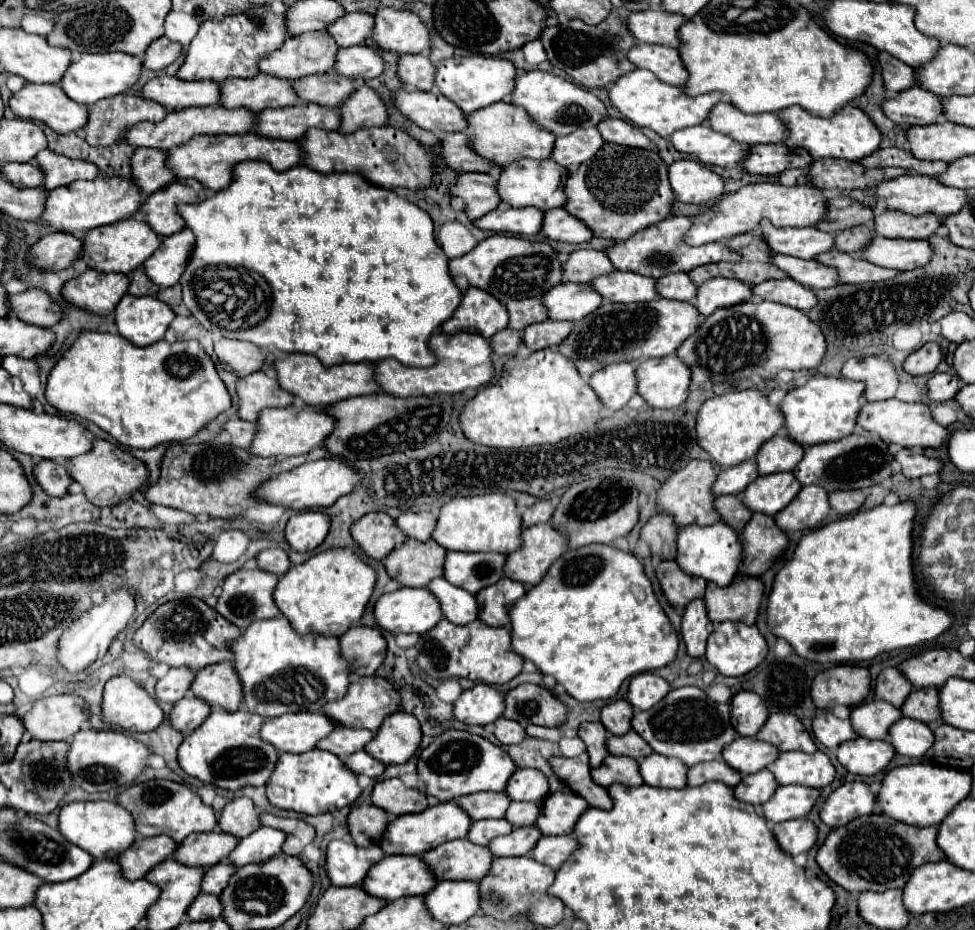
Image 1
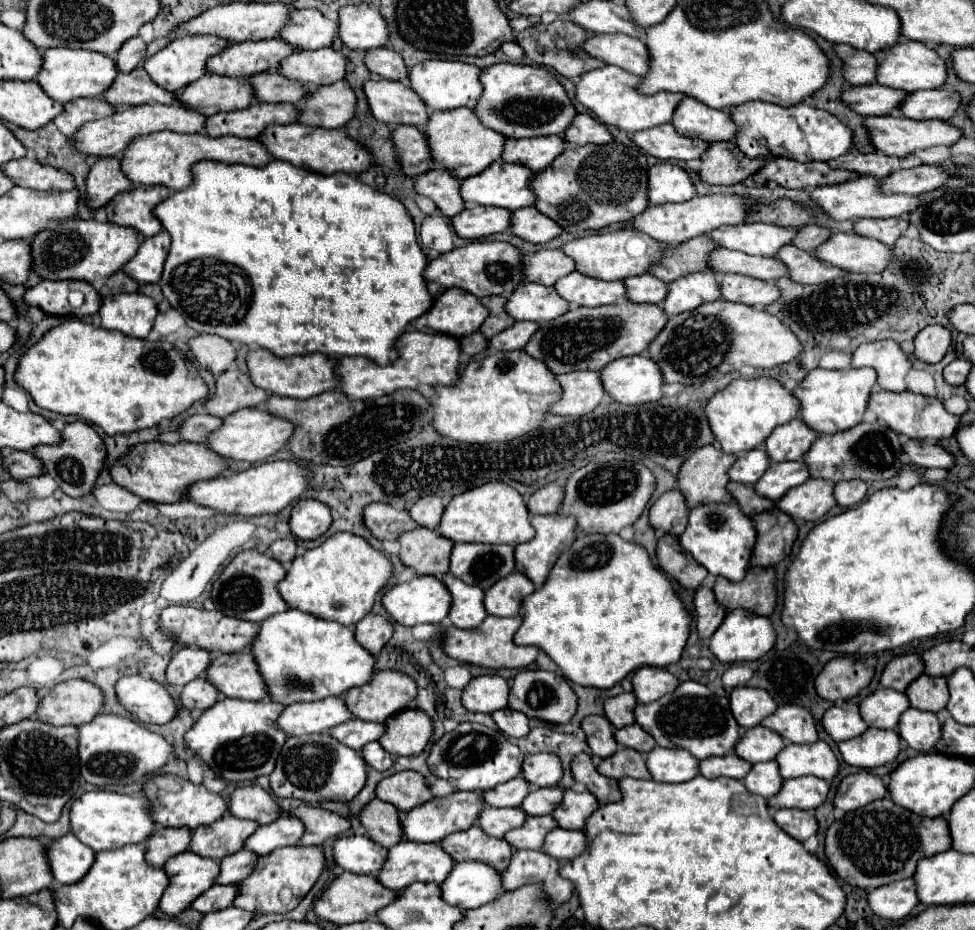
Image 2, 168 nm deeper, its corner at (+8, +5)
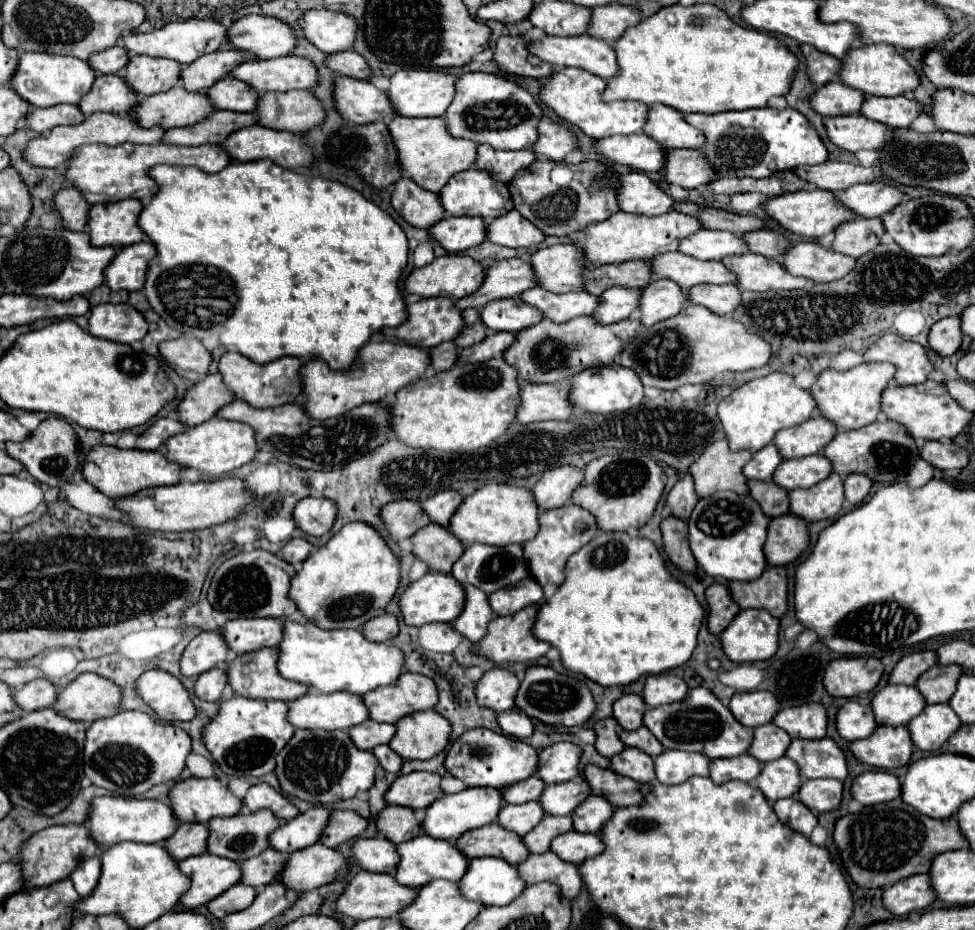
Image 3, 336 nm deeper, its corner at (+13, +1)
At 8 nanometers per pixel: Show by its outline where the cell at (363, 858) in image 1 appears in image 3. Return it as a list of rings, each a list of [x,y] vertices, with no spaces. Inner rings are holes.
[[[384,836],[376,838],[358,838],[354,842],[354,860],[368,872],[386,872],[394,874],[400,862],[396,846]]]

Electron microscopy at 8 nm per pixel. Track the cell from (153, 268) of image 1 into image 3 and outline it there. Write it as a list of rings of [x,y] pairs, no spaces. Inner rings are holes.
[[[138,242],[118,250],[114,260],[104,270],[104,282],[110,290],[142,290],[146,280],[148,262],[156,256],[150,242]]]

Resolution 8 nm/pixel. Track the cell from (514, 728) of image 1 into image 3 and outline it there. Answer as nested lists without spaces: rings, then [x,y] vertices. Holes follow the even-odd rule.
[[[518,708],[498,714],[498,722],[500,722],[502,730],[514,738],[528,738],[534,732],[532,720],[528,716],[524,716],[524,712],[520,712]]]

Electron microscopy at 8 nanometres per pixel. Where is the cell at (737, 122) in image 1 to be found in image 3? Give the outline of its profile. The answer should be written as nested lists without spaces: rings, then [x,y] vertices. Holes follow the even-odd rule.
[[[652,104],[648,108],[646,124],[642,128],[646,136],[656,140],[664,150],[672,148],[700,148],[704,136],[694,126],[686,124],[682,114],[664,104]]]

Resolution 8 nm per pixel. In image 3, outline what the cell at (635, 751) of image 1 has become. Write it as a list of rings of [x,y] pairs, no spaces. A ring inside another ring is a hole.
[[[642,726],[642,728],[634,730],[634,732],[622,730],[622,732],[620,732],[620,740],[622,740],[626,746],[634,746],[634,748],[650,754],[652,758],[656,758],[656,756],[662,754],[662,750],[664,750],[664,746],[656,740],[656,736],[652,736],[652,732],[650,732],[646,726]]]

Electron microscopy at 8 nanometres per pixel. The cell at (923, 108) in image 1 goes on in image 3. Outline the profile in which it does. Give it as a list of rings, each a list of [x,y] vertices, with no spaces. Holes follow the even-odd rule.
[[[830,82],[828,86],[820,86],[814,94],[810,94],[810,106],[820,116],[842,116],[860,112],[860,104],[864,94],[860,90],[848,88],[842,82]]]

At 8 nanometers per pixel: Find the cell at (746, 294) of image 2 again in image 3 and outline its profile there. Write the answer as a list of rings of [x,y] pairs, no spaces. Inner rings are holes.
[[[698,284],[688,290],[688,300],[700,304],[718,316],[730,316],[736,306],[742,302],[742,292],[734,284],[716,286],[716,284]]]

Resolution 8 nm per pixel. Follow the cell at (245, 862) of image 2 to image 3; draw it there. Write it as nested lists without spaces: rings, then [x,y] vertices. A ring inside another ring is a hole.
[[[274,848],[264,850],[262,854],[244,860],[242,866],[242,882],[254,888],[268,886],[276,882],[276,876],[280,876],[280,868],[284,866],[284,856],[282,852],[274,852]]]

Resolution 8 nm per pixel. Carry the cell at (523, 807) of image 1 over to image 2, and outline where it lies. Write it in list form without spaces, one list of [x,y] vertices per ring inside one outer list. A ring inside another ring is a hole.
[[[537,788],[537,790],[531,790],[529,796],[523,800],[521,810],[527,816],[551,814],[553,808],[561,802],[561,794],[563,794],[563,790],[559,790],[559,788]]]

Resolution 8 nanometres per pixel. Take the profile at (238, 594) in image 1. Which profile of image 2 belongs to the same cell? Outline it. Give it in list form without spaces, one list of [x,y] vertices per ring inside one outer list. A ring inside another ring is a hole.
[[[245,550],[239,552],[221,572],[221,576],[213,582],[211,600],[217,610],[221,610],[227,616],[241,618],[247,622],[261,622],[271,614],[285,612],[289,606],[281,600],[277,592],[277,582],[285,576],[283,566],[273,560],[269,554],[261,554],[257,550]]]

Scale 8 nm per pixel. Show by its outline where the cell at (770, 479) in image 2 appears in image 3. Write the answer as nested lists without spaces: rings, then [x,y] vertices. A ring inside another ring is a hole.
[[[814,454],[806,458],[784,460],[774,472],[772,480],[786,490],[794,490],[794,488],[810,488],[820,480],[828,478],[830,474],[832,462],[822,454]]]

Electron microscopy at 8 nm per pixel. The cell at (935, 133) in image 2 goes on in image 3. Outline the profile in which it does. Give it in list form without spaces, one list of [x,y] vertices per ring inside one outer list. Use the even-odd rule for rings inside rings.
[[[858,114],[824,118],[824,126],[830,142],[848,152],[880,150],[888,138],[888,132],[892,132],[884,124],[864,120],[864,116]]]

